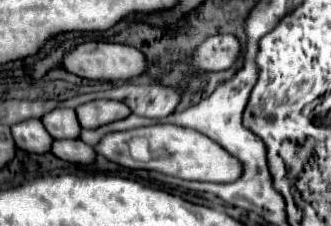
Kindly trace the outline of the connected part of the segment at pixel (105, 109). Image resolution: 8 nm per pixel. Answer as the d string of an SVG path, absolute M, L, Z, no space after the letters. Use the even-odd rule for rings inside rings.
M92 100L76 108L76 116L82 128L98 128L114 120L122 120L130 114L124 102L116 100Z

